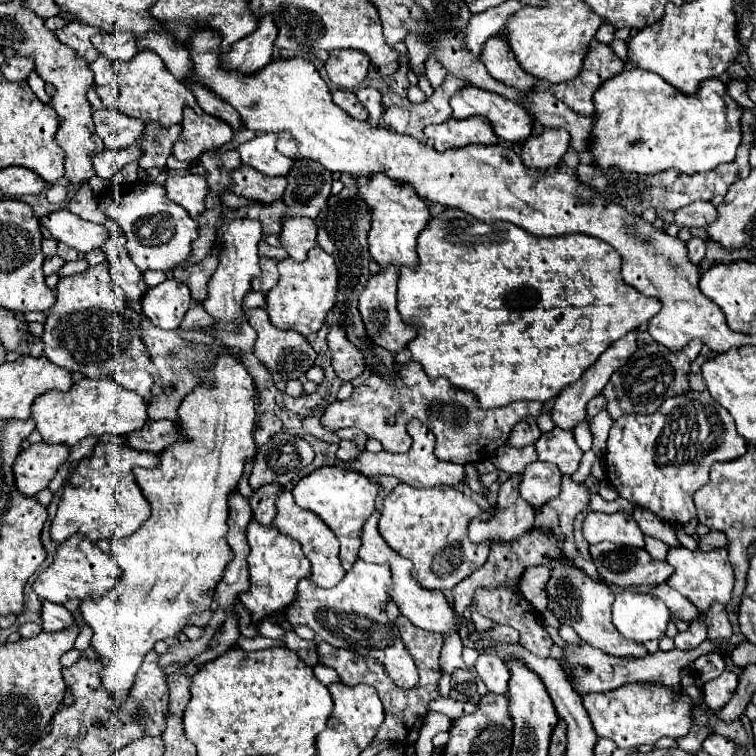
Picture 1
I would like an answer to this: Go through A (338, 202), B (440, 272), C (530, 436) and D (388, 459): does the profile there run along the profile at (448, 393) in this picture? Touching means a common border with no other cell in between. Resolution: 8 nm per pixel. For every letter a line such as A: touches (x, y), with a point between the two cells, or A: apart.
A: touches (387, 381)
B: touches (470, 392)
C: touches (515, 425)
D: touches (412, 442)

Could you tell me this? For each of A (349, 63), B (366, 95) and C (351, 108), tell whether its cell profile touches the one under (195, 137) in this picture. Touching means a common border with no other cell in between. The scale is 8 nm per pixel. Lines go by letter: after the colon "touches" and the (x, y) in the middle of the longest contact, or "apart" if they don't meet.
A: apart
B: apart
C: apart

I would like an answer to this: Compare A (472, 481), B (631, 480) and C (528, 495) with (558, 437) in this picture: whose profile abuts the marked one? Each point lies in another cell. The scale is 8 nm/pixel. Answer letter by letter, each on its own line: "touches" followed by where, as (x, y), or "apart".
A: apart
B: apart
C: touches (552, 463)

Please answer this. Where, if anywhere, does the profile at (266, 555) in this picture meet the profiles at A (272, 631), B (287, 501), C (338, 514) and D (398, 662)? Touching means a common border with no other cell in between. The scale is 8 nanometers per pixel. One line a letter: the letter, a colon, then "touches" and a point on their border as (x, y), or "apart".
A: touches (264, 619)
B: touches (300, 545)
C: apart
D: touches (296, 592)

